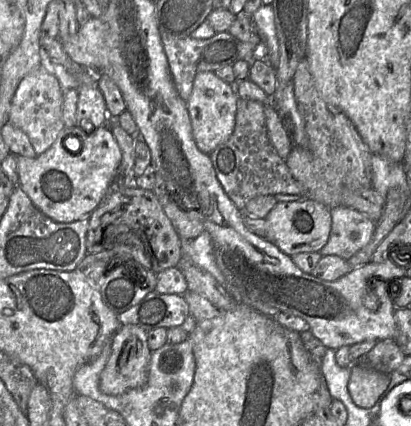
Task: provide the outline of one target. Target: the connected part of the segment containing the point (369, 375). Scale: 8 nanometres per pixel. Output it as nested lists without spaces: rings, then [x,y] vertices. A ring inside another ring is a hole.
[[[354,365],[351,367],[348,391],[358,407],[371,408],[387,390],[390,381],[390,374],[369,367]]]

